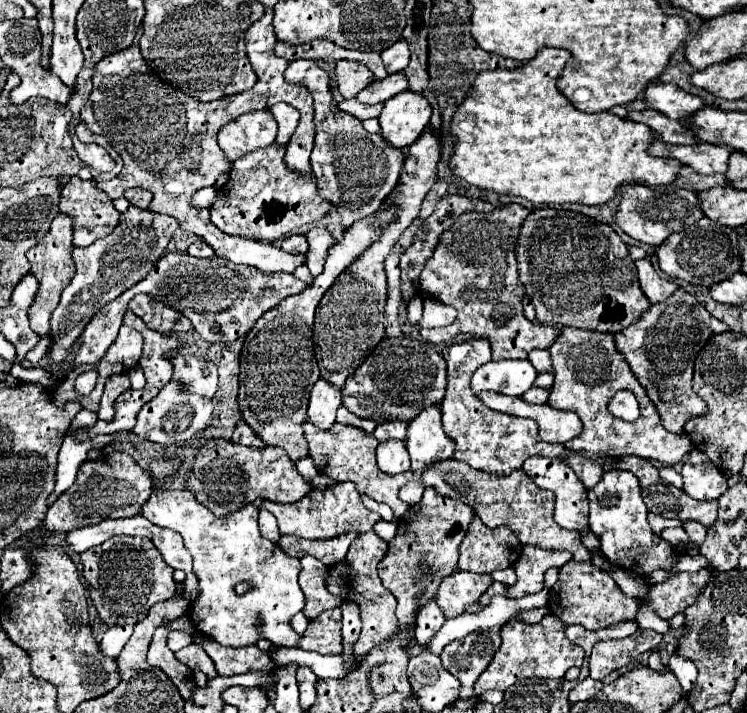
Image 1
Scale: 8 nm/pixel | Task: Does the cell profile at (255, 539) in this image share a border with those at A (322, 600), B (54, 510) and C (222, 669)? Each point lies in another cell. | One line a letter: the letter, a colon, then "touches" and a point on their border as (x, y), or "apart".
A: touches (300, 586)
B: touches (145, 501)
C: touches (230, 646)

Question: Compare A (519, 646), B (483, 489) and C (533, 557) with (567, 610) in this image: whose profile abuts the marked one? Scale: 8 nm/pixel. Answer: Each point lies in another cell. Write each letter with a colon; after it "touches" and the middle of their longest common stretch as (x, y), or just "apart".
A: touches (557, 618)
B: touches (580, 562)
C: touches (564, 563)

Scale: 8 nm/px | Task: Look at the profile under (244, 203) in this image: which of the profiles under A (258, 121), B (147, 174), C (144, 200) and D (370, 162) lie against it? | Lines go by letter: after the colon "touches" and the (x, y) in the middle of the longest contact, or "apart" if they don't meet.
A: touches (252, 151)
B: touches (230, 234)
C: apart
D: touches (318, 192)

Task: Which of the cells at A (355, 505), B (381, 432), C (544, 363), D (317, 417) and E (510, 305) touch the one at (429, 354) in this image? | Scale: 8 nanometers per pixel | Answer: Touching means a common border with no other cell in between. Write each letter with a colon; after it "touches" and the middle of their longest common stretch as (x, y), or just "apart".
A: apart
B: touches (393, 419)
C: apart
D: touches (341, 396)
E: touches (428, 341)

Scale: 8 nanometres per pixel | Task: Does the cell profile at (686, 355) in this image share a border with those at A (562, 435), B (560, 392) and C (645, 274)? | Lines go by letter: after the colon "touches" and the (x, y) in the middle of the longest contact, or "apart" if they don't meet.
A: apart
B: touches (643, 388)
C: touches (668, 297)

